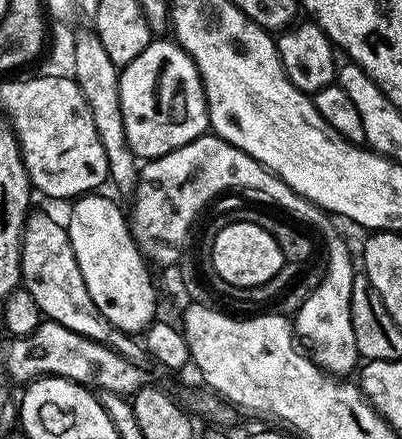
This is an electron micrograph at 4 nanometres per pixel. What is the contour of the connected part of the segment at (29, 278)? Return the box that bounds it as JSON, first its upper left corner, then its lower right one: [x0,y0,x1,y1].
[22,211,151,369]

